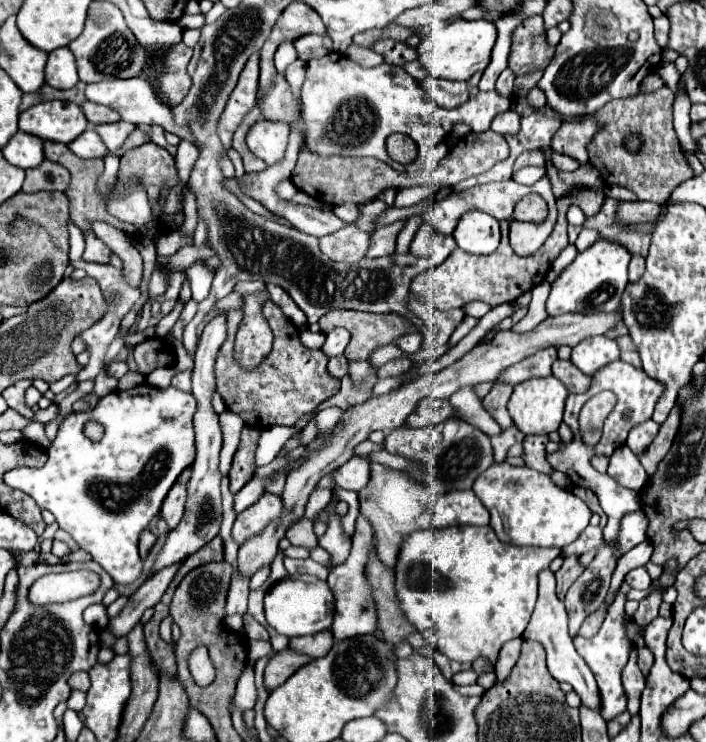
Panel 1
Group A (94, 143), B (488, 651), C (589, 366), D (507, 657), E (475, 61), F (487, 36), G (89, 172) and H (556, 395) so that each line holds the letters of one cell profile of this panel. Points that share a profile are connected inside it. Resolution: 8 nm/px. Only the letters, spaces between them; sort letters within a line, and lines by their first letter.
A
B
C
D
E F
G
H

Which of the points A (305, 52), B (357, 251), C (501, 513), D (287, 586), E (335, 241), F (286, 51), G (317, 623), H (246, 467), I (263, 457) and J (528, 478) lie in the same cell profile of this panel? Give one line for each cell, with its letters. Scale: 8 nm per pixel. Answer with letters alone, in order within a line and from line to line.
A
B E
C J
D G
F
H
I

